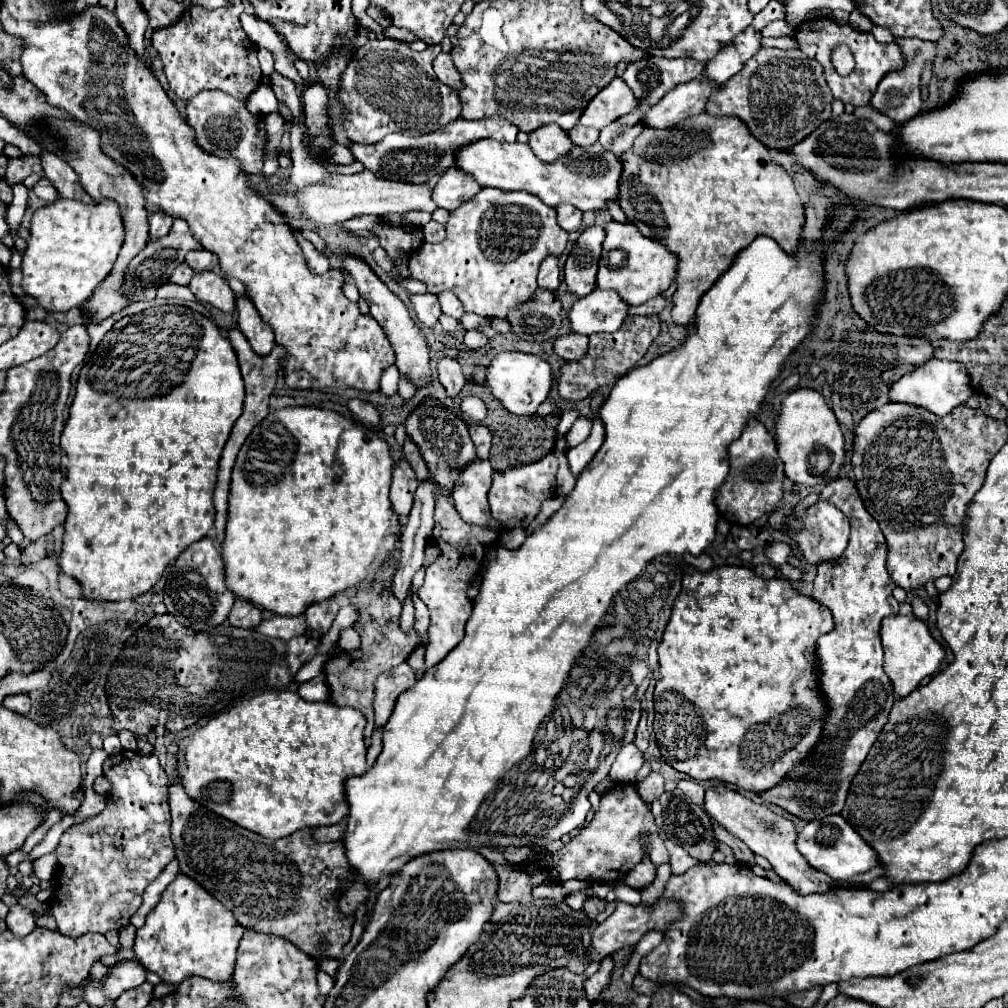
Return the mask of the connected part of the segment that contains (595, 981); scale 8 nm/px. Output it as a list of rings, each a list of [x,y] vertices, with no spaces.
[[[609,956],[609,958],[605,958],[601,962],[599,970],[585,980],[585,998],[589,1002],[595,1002],[599,998],[599,994],[603,992],[603,988],[609,984],[611,974],[613,974],[613,968],[615,968],[615,960]]]

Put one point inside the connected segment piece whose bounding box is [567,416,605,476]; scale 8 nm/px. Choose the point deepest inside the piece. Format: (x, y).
(578, 457)

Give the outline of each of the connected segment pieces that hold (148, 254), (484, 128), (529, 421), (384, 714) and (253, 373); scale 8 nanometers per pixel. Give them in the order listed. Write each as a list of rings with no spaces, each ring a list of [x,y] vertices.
[[[175,218],[167,236],[157,238],[157,240],[149,240],[147,246],[131,260],[131,264],[127,268],[123,292],[129,296],[131,302],[137,302],[137,300],[153,300],[155,294],[157,294],[157,288],[163,286],[163,284],[167,284],[171,272],[183,262],[185,254],[191,252],[191,250],[203,250],[203,246],[193,238],[193,234],[191,234],[189,226],[185,224],[185,220]]]
[[[501,116],[481,118],[481,120],[465,120],[457,118],[453,124],[447,124],[445,128],[439,128],[437,132],[425,134],[421,138],[411,138],[405,134],[389,134],[385,140],[365,146],[353,142],[349,146],[355,160],[363,162],[365,168],[373,170],[377,176],[387,180],[401,180],[401,182],[429,182],[433,176],[441,176],[451,164],[453,164],[453,152],[457,148],[463,148],[465,144],[471,144],[473,140],[481,138],[493,138],[497,142],[515,142],[517,140],[517,126]]]
[[[469,382],[465,384],[465,388],[461,390],[459,398],[465,398],[465,396],[477,396],[477,398],[483,398],[485,404],[487,404],[487,416],[485,420],[481,422],[485,428],[489,428],[491,436],[493,436],[493,442],[491,442],[491,466],[495,470],[505,470],[505,468],[511,468],[511,466],[523,466],[523,464],[531,464],[531,462],[537,462],[541,460],[543,456],[547,456],[553,446],[555,446],[555,436],[557,436],[557,422],[559,422],[559,416],[557,414],[551,414],[551,416],[517,416],[517,414],[511,414],[503,408],[501,402],[497,402],[497,398],[491,396],[489,388],[481,388],[479,384],[475,382]]]
[[[405,662],[397,668],[391,668],[389,672],[383,672],[375,682],[375,698],[373,698],[373,710],[375,710],[375,728],[383,728],[395,708],[397,696],[411,688],[417,682],[415,672]]]
[[[229,326],[227,328],[227,338],[237,354],[237,360],[239,360],[239,368],[241,368],[241,374],[243,374],[243,380],[245,380],[245,406],[243,406],[243,414],[239,416],[239,420],[235,422],[233,430],[231,430],[231,436],[223,448],[223,454],[221,454],[221,462],[219,462],[219,474],[217,474],[217,488],[215,488],[215,494],[213,494],[213,504],[215,504],[215,532],[217,532],[217,540],[219,540],[219,546],[217,550],[221,550],[221,542],[223,542],[223,536],[225,536],[225,522],[227,522],[227,496],[229,496],[229,482],[231,482],[231,468],[235,464],[235,456],[241,448],[241,444],[245,442],[245,438],[249,436],[249,432],[253,430],[253,426],[257,422],[261,422],[267,414],[269,414],[269,396],[273,394],[273,388],[275,388],[275,380],[277,380],[277,372],[279,372],[279,362],[281,362],[281,356],[285,352],[285,348],[279,348],[275,346],[273,352],[265,358],[257,356],[251,348],[249,348],[249,342],[245,340],[245,336],[241,334],[241,330],[237,326]]]

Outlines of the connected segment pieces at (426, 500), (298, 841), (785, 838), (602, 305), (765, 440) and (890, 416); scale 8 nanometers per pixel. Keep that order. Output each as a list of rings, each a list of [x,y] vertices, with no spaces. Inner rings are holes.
[[[433,480],[419,484],[407,524],[401,528],[401,556],[393,578],[393,594],[403,602],[415,572],[423,566],[423,550],[433,532]]]
[[[179,780],[177,784],[169,786],[169,806],[173,818],[171,838],[181,874],[193,878],[199,886],[211,892],[213,898],[217,898],[235,914],[243,928],[283,936],[311,958],[335,958],[339,960],[339,966],[343,964],[343,944],[351,940],[351,926],[355,916],[345,916],[339,910],[339,898],[345,890],[345,884],[347,888],[353,884],[353,866],[349,860],[345,860],[345,846],[341,842],[317,844],[313,840],[311,828],[301,828],[281,840],[267,840],[191,800]]]
[[[717,786],[717,788],[709,788],[705,792],[705,812],[709,816],[713,816],[733,836],[743,840],[755,854],[761,854],[763,858],[767,858],[769,864],[773,866],[773,870],[777,872],[777,876],[781,880],[785,880],[787,886],[791,886],[801,896],[813,894],[813,892],[823,894],[835,886],[833,878],[825,876],[823,872],[813,870],[807,864],[807,860],[797,852],[797,846],[795,846],[797,832],[795,832],[793,822],[783,816],[777,816],[775,812],[765,808],[763,804],[757,804],[745,796],[745,814],[743,814],[743,794],[731,790],[727,786]]]
[[[595,288],[589,296],[579,298],[567,312],[571,330],[577,334],[617,332],[627,318],[627,304],[613,290]]]
[[[755,418],[749,420],[741,438],[737,438],[727,448],[729,454],[729,476],[721,484],[715,496],[719,514],[731,524],[751,524],[761,518],[765,512],[773,512],[781,500],[783,484],[783,462],[777,454],[775,440],[767,428]]]
[[[889,402],[889,404],[881,406],[881,408],[877,408],[877,410],[871,410],[871,412],[857,424],[857,428],[855,428],[855,446],[853,446],[853,454],[851,454],[851,466],[853,466],[853,474],[855,474],[855,484],[857,484],[859,496],[861,496],[863,504],[865,504],[867,512],[879,522],[881,532],[885,534],[885,540],[887,540],[887,572],[889,572],[889,576],[893,578],[893,582],[895,582],[897,586],[901,586],[901,588],[913,592],[913,590],[925,586],[927,580],[935,580],[935,578],[939,578],[939,576],[953,576],[953,574],[955,574],[957,558],[959,558],[959,554],[963,552],[961,522],[963,522],[963,518],[965,518],[965,514],[963,514],[963,512],[965,512],[965,506],[967,506],[967,502],[973,498],[973,494],[981,488],[983,476],[985,476],[985,470],[987,470],[991,458],[999,452],[999,448],[1001,448],[1005,442],[1007,442],[1007,424],[1005,424],[1005,422],[991,420],[991,418],[985,416],[981,410],[973,410],[973,408],[965,406],[965,404],[959,404],[957,408],[953,408],[953,412],[949,412],[949,416],[939,418],[939,416],[935,416],[933,412],[927,412],[925,408],[919,408],[919,406],[893,404],[893,402]],[[921,468],[933,468],[933,472],[929,472],[929,478],[931,478],[931,476],[933,476],[933,478],[931,478],[931,480],[925,480],[925,478],[923,478],[921,482],[919,482],[919,480],[913,482],[911,474],[917,474]],[[939,480],[945,480],[945,482],[947,482],[947,484],[945,484],[945,488],[947,488],[945,492],[937,492],[937,488],[935,488],[937,484],[935,484],[935,482],[939,482]]]

